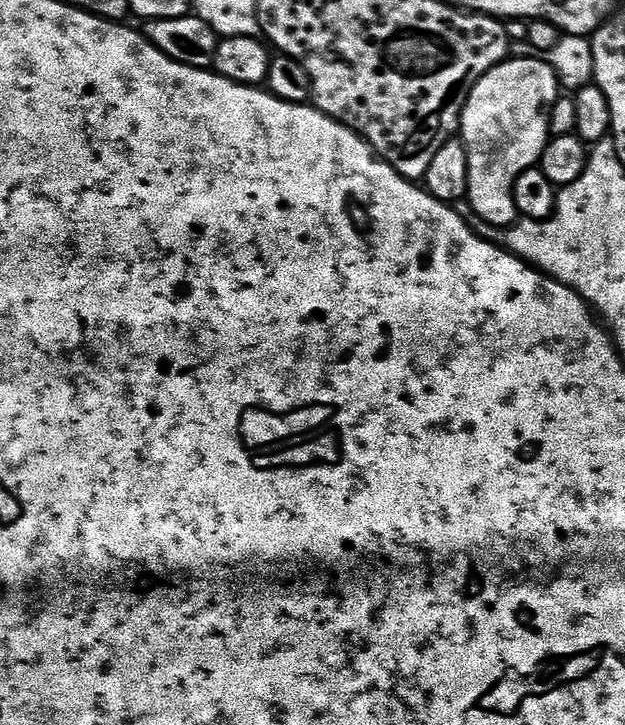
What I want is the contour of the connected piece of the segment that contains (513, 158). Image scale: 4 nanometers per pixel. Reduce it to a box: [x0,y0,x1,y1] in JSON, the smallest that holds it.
[458,56,562,230]

